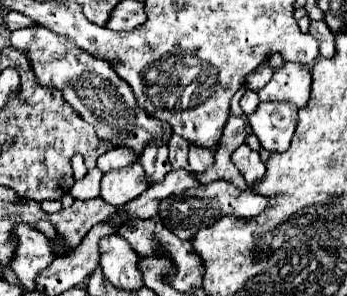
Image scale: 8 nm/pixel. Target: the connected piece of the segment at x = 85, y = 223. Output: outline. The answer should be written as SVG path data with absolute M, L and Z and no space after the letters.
M95 197L89 201L75 201L71 207L49 215L49 221L71 245L79 245L93 225L105 221L109 215L115 215L115 211L117 209L105 203L101 197Z

